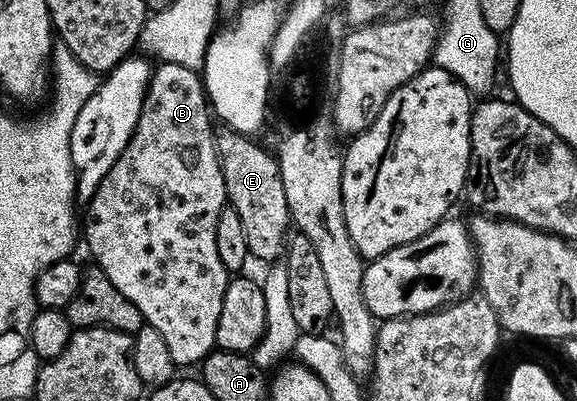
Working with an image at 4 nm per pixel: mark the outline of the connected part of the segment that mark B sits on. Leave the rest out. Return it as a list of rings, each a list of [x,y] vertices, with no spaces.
[[[161,62],[159,66],[152,72],[148,91],[144,95],[142,113],[136,122],[132,139],[126,145],[126,149],[122,149],[118,161],[114,161],[110,173],[106,173],[106,177],[102,177],[102,185],[98,185],[92,200],[86,204],[88,216],[85,219],[83,216],[82,219],[82,239],[83,242],[84,239],[88,242],[88,251],[96,258],[93,259],[95,266],[101,267],[106,273],[106,277],[110,277],[110,281],[114,281],[116,288],[122,292],[122,297],[130,297],[130,301],[134,301],[134,305],[138,305],[145,324],[158,329],[158,333],[162,333],[166,346],[170,348],[170,357],[174,357],[177,368],[184,369],[184,367],[192,366],[195,368],[197,365],[203,364],[210,352],[217,350],[218,316],[222,314],[222,297],[226,293],[230,273],[222,265],[222,260],[218,258],[218,245],[214,241],[214,229],[218,225],[218,213],[222,213],[228,194],[222,181],[220,158],[216,152],[216,131],[214,126],[212,127],[214,119],[210,114],[208,97],[204,94],[203,78],[197,72],[186,69],[177,63]]]

